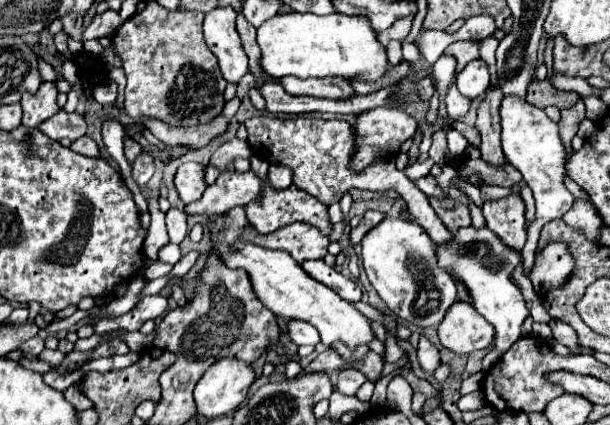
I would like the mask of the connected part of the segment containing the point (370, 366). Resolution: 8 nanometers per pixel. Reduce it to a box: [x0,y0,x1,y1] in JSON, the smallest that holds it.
[353,351,383,383]

